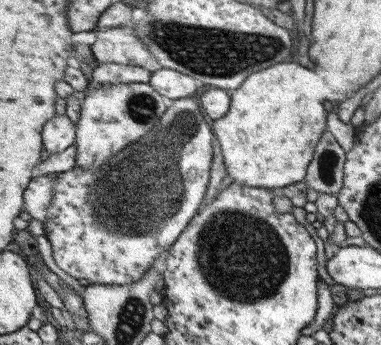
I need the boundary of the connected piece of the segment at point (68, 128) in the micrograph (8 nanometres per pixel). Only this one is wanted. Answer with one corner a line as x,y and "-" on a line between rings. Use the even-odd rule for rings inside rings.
58,114
44,129
45,148
51,155
72,149
77,139
78,126
66,114

